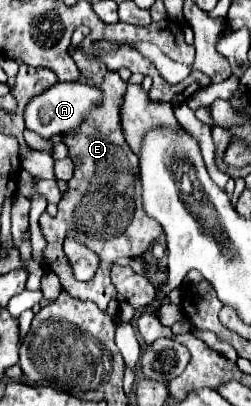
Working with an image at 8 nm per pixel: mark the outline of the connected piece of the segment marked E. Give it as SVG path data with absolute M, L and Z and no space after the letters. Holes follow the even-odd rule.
M79 26L71 38L71 56L79 70L85 74L85 82L101 88L105 92L103 104L93 110L77 136L65 134L65 144L69 146L69 156L75 162L73 178L69 180L69 192L63 194L57 216L43 214L39 224L47 238L47 266L59 276L61 286L75 298L93 300L99 308L107 308L107 304L117 298L117 290L111 282L111 268L117 258L123 256L141 256L159 236L163 236L161 224L151 216L145 216L141 208L141 174L139 174L139 158L125 144L125 134L121 132L121 104L125 100L127 82L121 80L117 72L109 72L99 58L85 58L81 50L75 50L83 36L89 32L87 26ZM69 230L75 230L75 238L83 242L87 248L97 252L99 270L91 282L65 282L61 276L61 258L63 258L63 240Z

